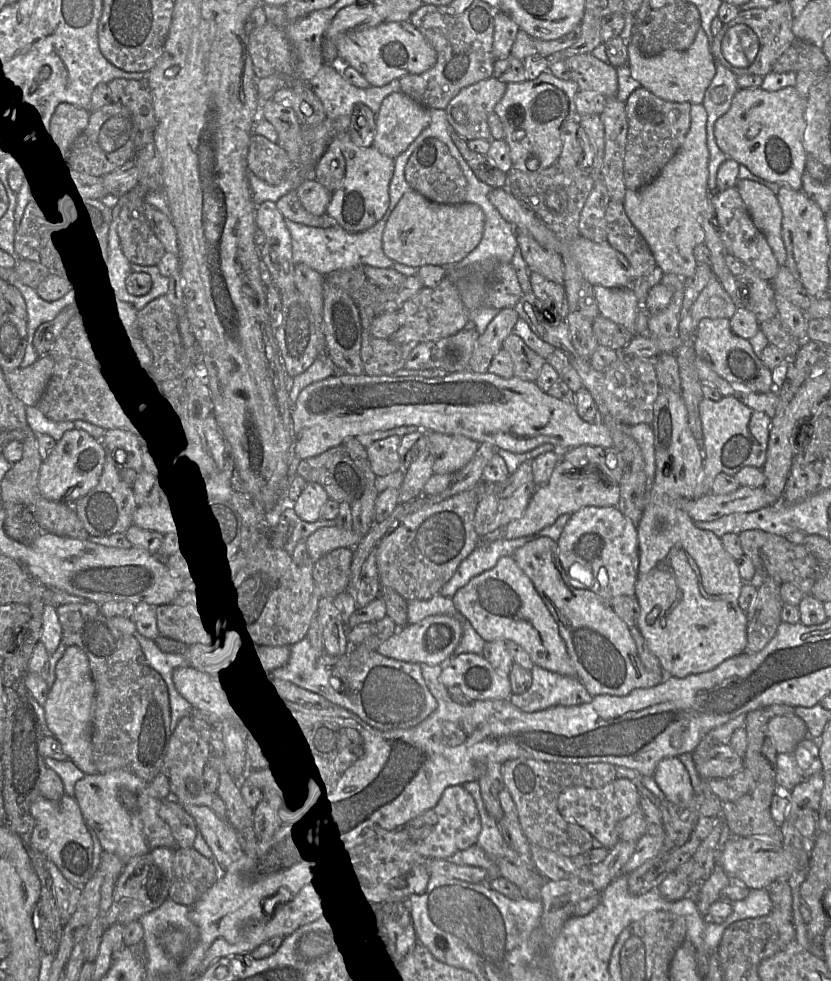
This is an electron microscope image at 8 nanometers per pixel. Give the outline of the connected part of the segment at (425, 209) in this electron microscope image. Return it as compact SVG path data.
M416 191L405 193L392 211L383 233L383 250L392 261L409 267L453 266L479 244L485 214L475 203L440 204Z

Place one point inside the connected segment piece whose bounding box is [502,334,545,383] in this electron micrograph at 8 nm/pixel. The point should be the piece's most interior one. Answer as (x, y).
(527, 365)

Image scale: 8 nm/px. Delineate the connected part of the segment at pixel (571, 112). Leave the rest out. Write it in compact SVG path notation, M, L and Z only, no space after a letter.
M549 70L535 80L506 84L506 92L494 113L501 120L512 166L524 172L535 172L556 164L562 150L561 127L565 121L579 117L575 105L579 85L574 80L557 78Z

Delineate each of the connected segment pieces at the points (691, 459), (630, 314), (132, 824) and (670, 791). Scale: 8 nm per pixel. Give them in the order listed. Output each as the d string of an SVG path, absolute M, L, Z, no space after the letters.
M660 389L658 398L654 404L653 421L651 426L654 434L655 475L649 482L649 488L646 491L645 506L639 523L637 524L639 568L635 584L635 596L640 605L640 615L636 626L643 635L649 650L659 660L660 666L666 676L681 678L690 674L710 671L725 660L743 653L747 644L747 615L739 606L739 597L744 582L740 576L737 561L726 551L721 537L718 537L712 531L698 528L689 514L675 503L675 499L694 499L694 493L704 469L703 450L689 428L687 408L680 393Z
M598 285L592 288L599 314L635 336L640 304L631 285L619 289L608 289Z
M126 770L86 774L75 784L75 799L86 825L92 828L103 849L125 863L159 847L179 848L168 824L159 816L161 799L148 794L145 782Z
M678 756L662 758L653 776L665 797L675 804L686 804L695 796L689 772Z

